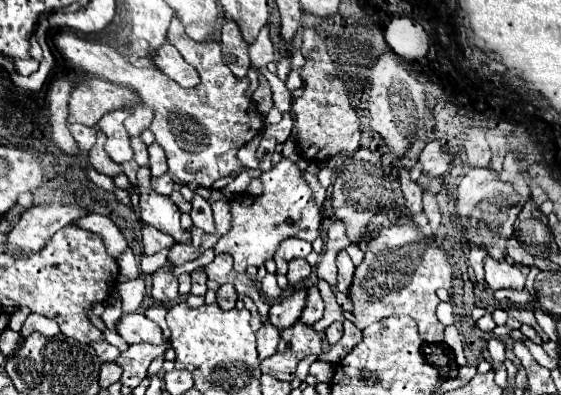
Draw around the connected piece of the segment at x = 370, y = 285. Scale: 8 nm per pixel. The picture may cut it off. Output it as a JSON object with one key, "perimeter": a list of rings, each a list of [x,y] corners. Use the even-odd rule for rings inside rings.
{"perimeter":[[[412,223],[386,227],[366,245],[364,259],[356,267],[350,291],[346,293],[354,305],[354,325],[364,331],[384,317],[410,315],[418,323],[420,337],[426,343],[442,343],[444,325],[436,319],[436,307],[440,303],[436,289],[452,287],[452,279],[454,271],[446,251],[432,237],[426,237],[420,227]]]}

